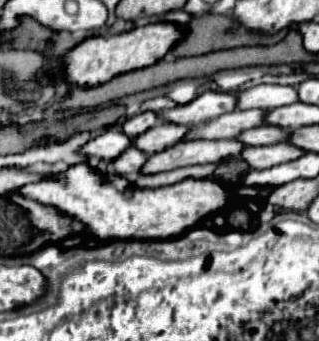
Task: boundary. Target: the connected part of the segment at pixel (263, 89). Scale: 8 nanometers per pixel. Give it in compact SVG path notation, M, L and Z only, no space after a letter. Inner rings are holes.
M256 85L252 89L240 91L236 97L238 109L274 109L282 105L296 103L298 95L294 87L282 87L282 85Z

